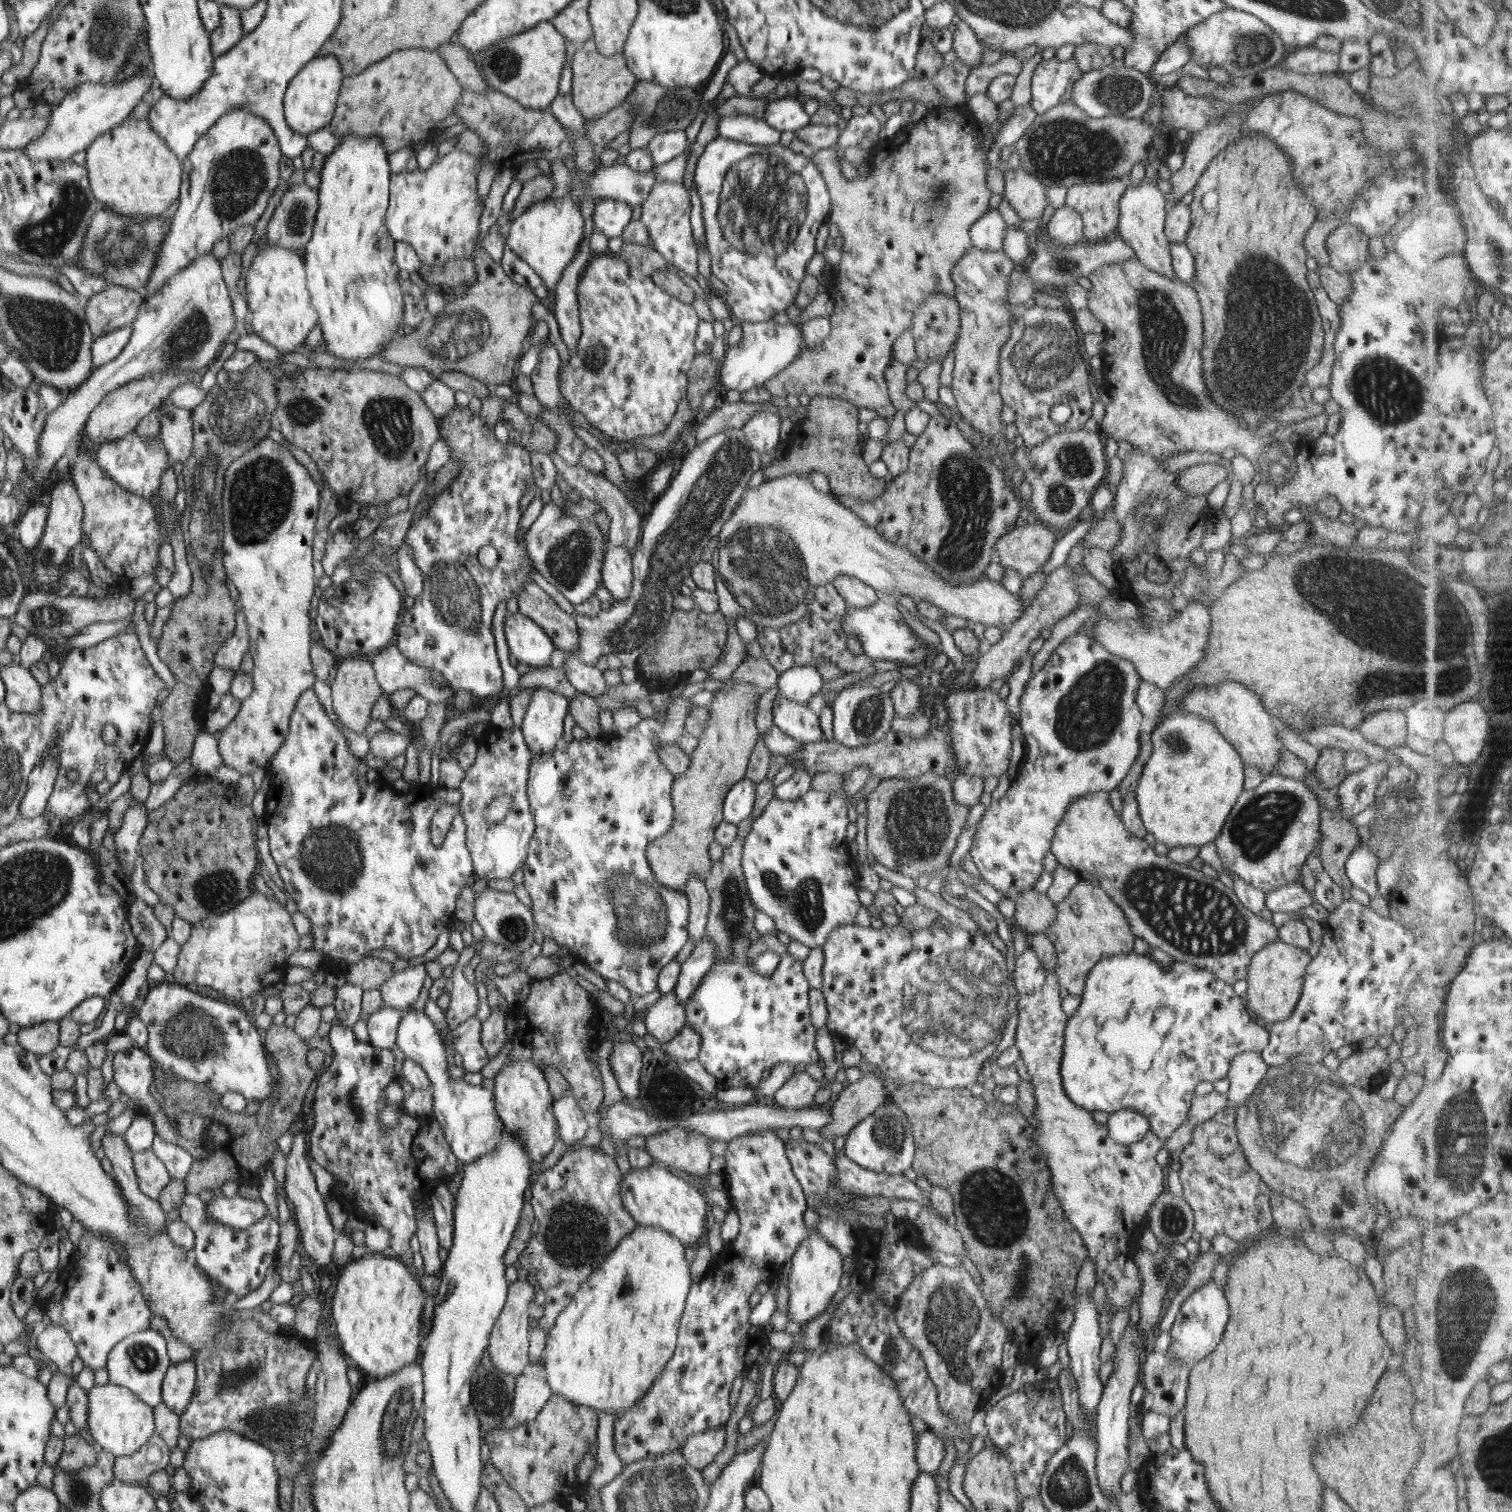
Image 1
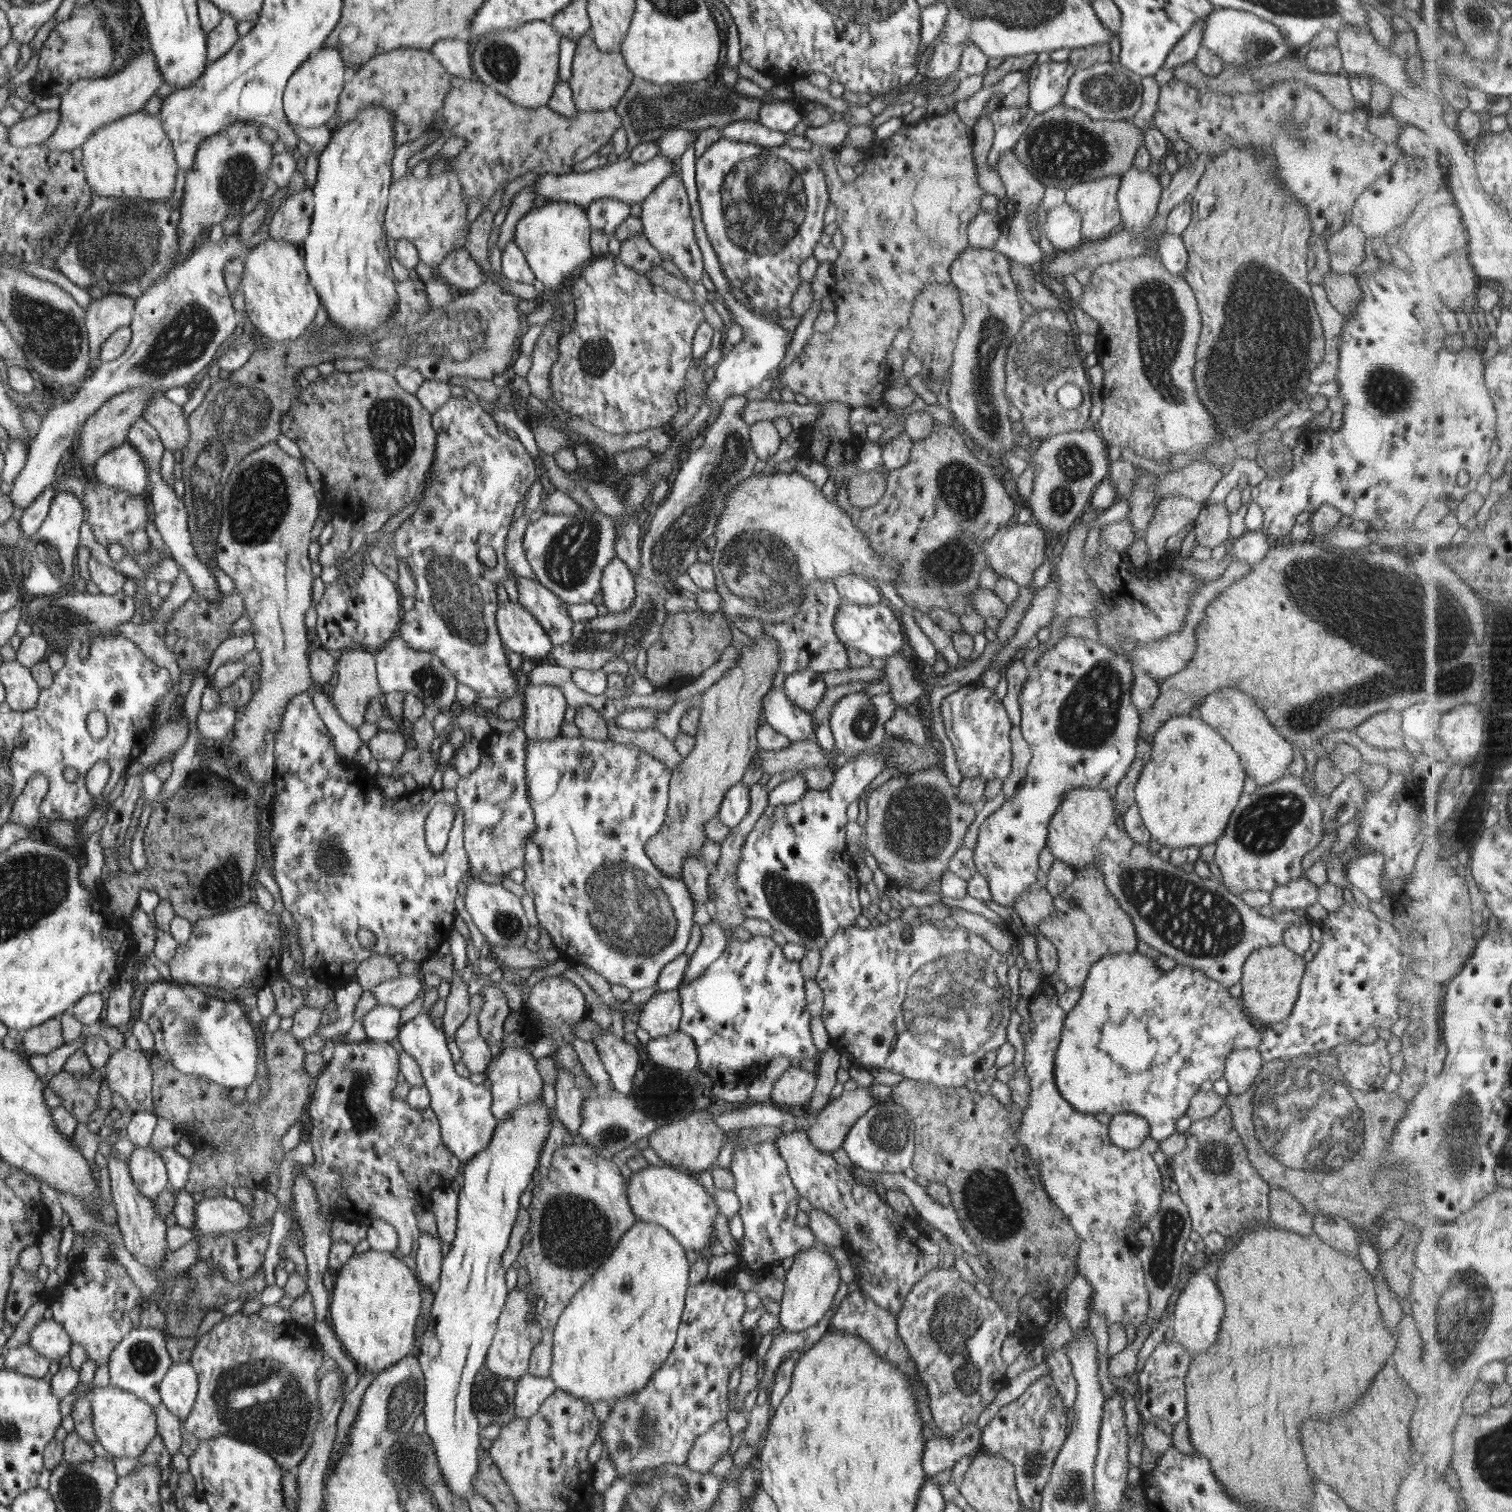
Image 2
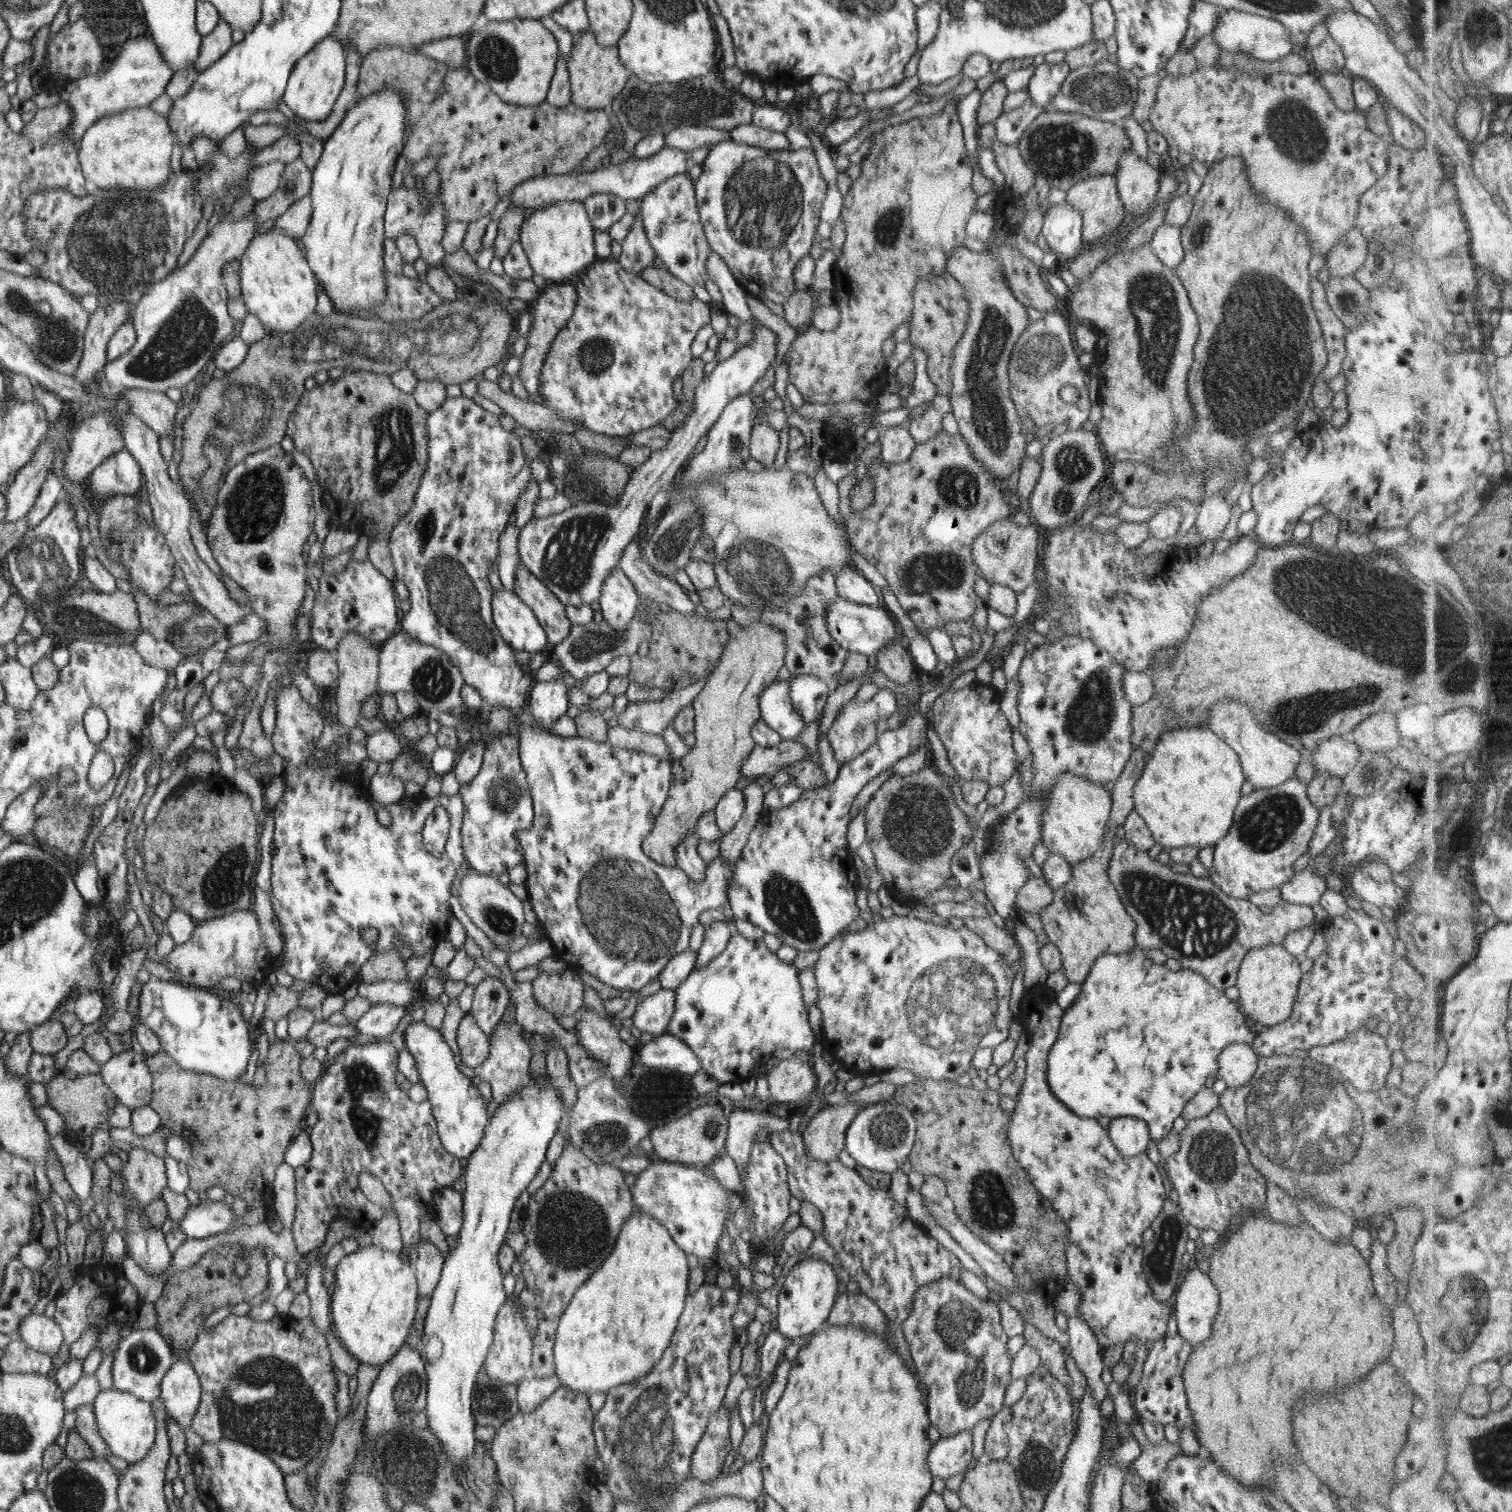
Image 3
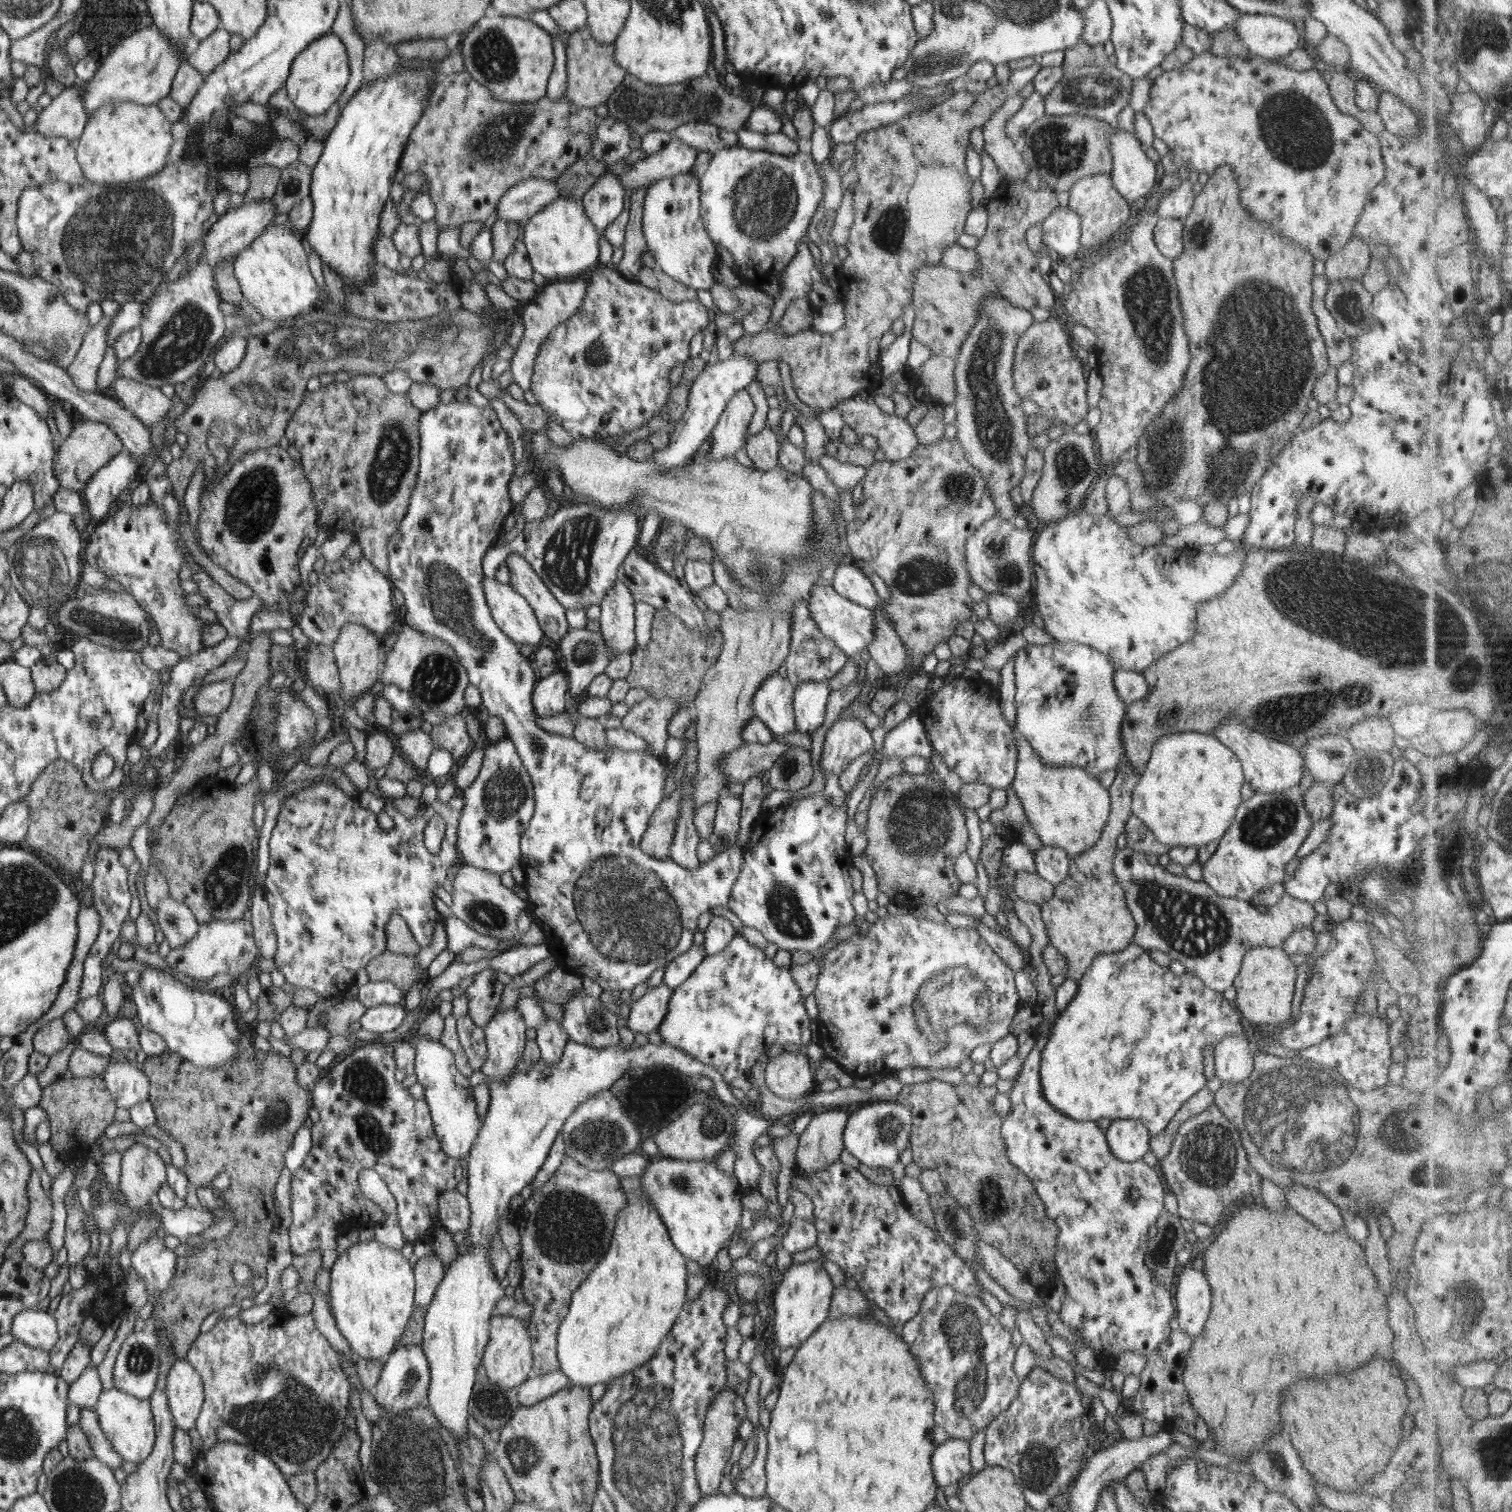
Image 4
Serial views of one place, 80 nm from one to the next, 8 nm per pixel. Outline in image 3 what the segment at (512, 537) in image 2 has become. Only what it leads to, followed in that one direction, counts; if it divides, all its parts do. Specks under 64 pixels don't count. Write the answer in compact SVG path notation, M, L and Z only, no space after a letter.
M514 524L508 526L500 536L500 558L497 562L497 572L506 591L514 591L514 577L516 577L518 567L523 564L518 550L520 531Z

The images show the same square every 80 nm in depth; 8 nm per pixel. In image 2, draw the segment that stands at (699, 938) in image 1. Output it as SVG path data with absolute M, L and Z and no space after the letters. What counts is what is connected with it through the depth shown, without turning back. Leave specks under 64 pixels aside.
M690 854L689 858L682 865L682 879L689 890L695 904L694 920L698 926L703 927L712 919L706 909L706 902L709 901L709 884L711 866L696 854Z

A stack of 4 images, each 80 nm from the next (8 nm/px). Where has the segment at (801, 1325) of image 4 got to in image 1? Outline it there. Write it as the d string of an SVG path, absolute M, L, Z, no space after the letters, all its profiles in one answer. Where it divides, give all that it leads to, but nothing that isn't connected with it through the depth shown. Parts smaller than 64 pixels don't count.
M810 1228L808 1236L798 1245L791 1256L792 1262L790 1274L788 1274L789 1303L788 1318L803 1324L824 1312L832 1297L843 1286L842 1282L842 1260L843 1256L828 1241L825 1241L816 1228Z

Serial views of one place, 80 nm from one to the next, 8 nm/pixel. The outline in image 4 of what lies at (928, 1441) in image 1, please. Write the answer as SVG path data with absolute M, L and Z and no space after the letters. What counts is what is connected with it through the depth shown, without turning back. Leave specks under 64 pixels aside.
M950 1437L938 1445L931 1456L936 1482L944 1490L950 1484L962 1484L971 1473L970 1442Z

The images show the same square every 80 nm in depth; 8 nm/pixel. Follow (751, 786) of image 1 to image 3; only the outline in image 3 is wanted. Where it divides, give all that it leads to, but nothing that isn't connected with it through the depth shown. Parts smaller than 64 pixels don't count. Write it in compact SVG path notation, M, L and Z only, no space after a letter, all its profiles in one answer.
M732 788L724 793L724 796L713 810L717 825L721 830L721 836L716 841L720 842L721 838L734 828L734 825L743 815L744 809L745 796L742 789Z

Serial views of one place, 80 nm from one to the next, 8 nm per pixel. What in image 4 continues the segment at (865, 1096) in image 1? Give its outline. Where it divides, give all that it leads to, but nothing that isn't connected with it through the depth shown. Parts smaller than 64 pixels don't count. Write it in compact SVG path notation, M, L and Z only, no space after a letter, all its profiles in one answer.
M828 1110L814 1113L812 1121L800 1135L798 1149L795 1153L795 1170L803 1177L814 1176L819 1170L825 1169L840 1158L844 1149L843 1133L848 1123L850 1112Z

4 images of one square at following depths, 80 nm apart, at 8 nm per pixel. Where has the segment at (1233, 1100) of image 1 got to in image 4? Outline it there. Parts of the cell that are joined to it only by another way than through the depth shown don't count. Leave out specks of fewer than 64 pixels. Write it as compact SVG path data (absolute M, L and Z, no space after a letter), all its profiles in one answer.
M1227 1036L1213 1050L1216 1077L1223 1083L1242 1083L1254 1069L1254 1052L1244 1036Z

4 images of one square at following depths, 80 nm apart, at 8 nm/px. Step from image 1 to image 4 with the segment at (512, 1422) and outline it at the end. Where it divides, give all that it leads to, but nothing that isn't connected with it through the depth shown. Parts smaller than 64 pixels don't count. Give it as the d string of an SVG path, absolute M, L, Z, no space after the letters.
M561 1370L535 1375L517 1387L517 1399L521 1406L534 1406L568 1384L568 1377Z

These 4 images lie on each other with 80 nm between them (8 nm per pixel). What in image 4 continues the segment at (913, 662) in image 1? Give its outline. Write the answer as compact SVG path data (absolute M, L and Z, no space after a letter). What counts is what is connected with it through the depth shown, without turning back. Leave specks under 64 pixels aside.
M814 587L810 592L808 599L808 612L818 630L832 640L840 650L842 650L849 658L858 656L862 650L868 649L868 645L874 641L874 617L876 617L876 609L864 608L854 602L844 598L830 587Z

